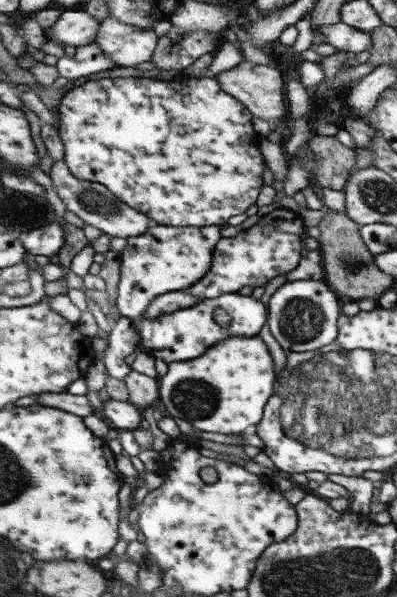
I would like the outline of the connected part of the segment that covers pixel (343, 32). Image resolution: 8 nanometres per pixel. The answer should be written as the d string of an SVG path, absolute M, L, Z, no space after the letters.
M343 22L331 25L320 25L316 31L334 48L358 54L364 49L371 48L371 38L368 32L359 31Z

